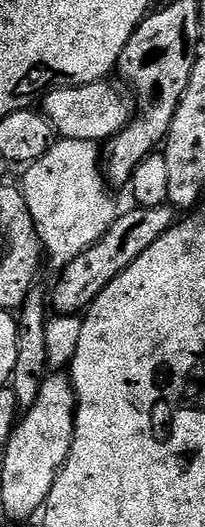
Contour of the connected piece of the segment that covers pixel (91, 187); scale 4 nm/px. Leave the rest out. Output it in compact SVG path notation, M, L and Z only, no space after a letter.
M60 138L53 141L46 156L31 163L25 170L28 171L24 174L22 191L26 205L30 208L30 215L33 216L34 227L37 228L43 253L46 255L47 261L52 261L56 268L68 266L78 255L86 252L86 248L90 248L96 243L114 225L118 217L116 202L112 199L113 191L110 189L102 169L101 151L95 142Z

